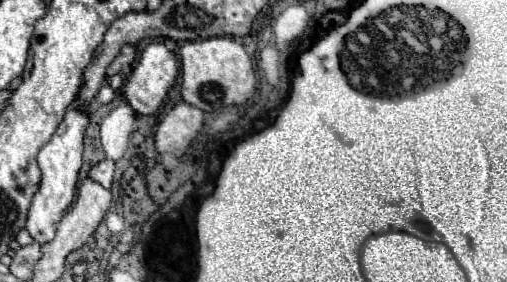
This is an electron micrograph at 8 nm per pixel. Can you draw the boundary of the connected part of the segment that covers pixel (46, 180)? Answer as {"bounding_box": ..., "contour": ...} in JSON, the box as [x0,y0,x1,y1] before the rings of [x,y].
{"bounding_box":[25,104,89,244],"contour":[[[73,104],[67,110],[63,122],[59,124],[59,128],[51,136],[51,140],[39,150],[39,156],[37,156],[37,162],[39,162],[39,168],[41,168],[41,182],[39,182],[39,190],[31,198],[25,230],[39,244],[47,244],[47,242],[53,240],[55,230],[57,230],[57,222],[61,220],[63,212],[73,202],[75,184],[77,184],[77,178],[79,178],[79,170],[83,166],[83,160],[81,160],[83,136],[85,136],[85,128],[89,124],[89,116],[87,116],[87,112],[77,112],[75,106],[77,104]]]}

